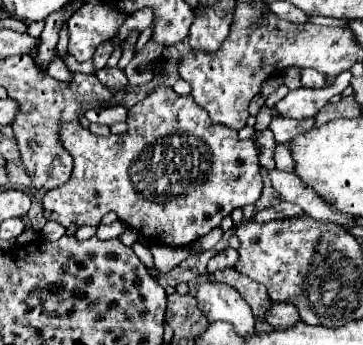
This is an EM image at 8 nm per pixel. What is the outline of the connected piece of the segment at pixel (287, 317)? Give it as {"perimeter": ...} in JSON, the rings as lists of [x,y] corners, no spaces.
{"perimeter":[[[272,303],[270,311],[266,313],[266,321],[274,329],[286,329],[286,327],[294,327],[296,323],[300,323],[300,315],[296,307],[290,303]]]}

